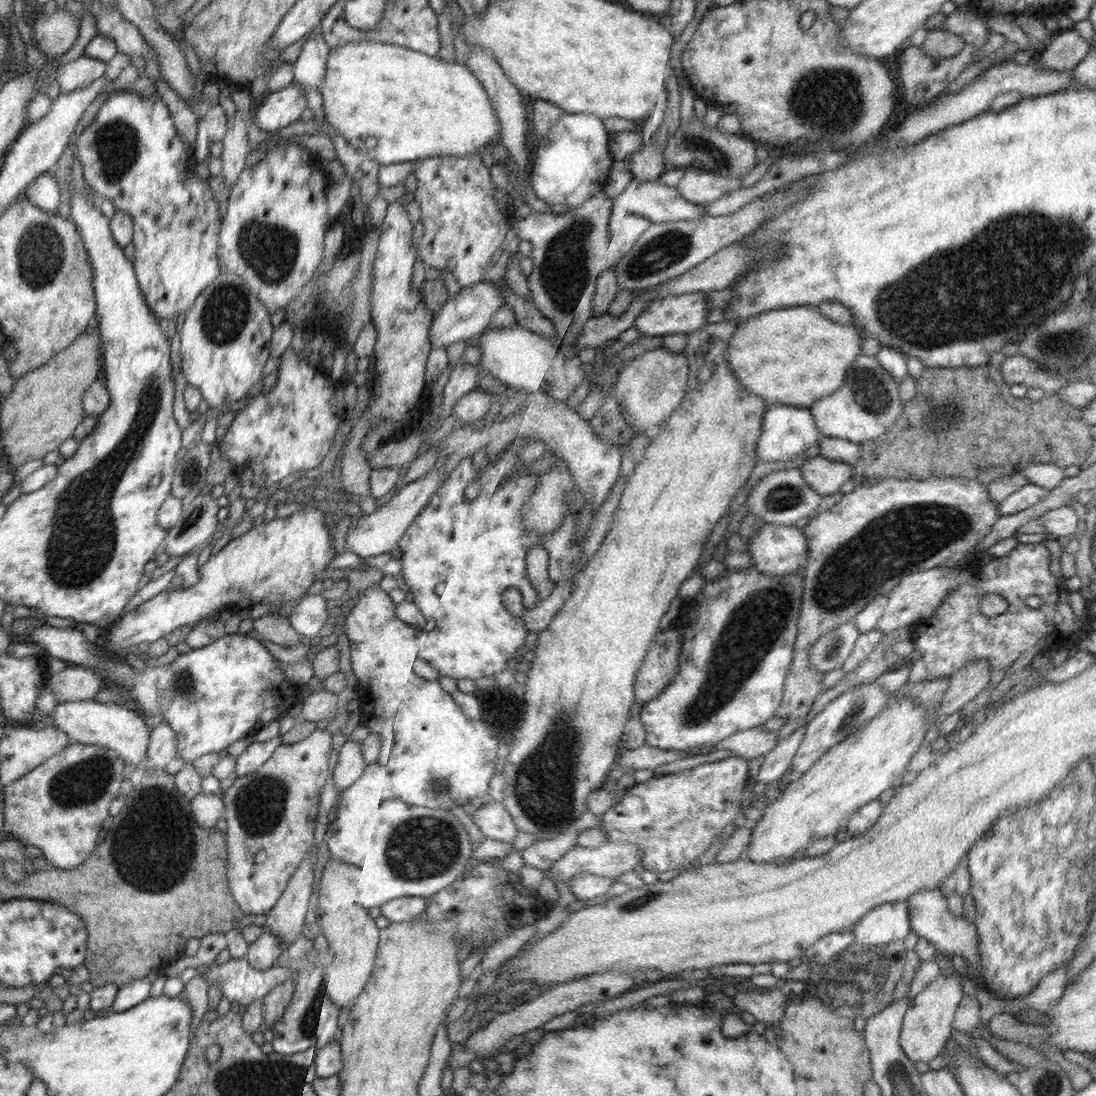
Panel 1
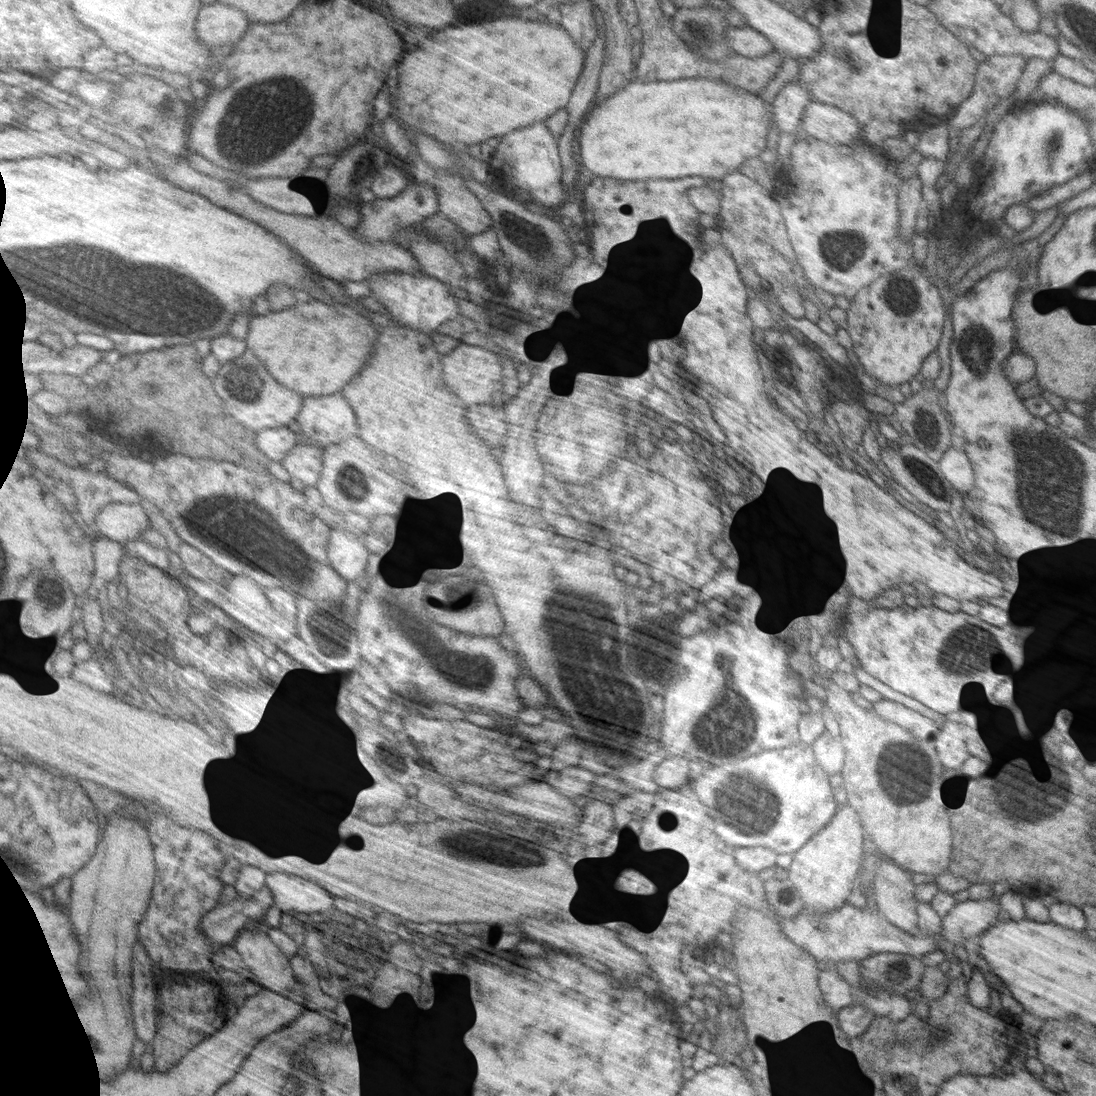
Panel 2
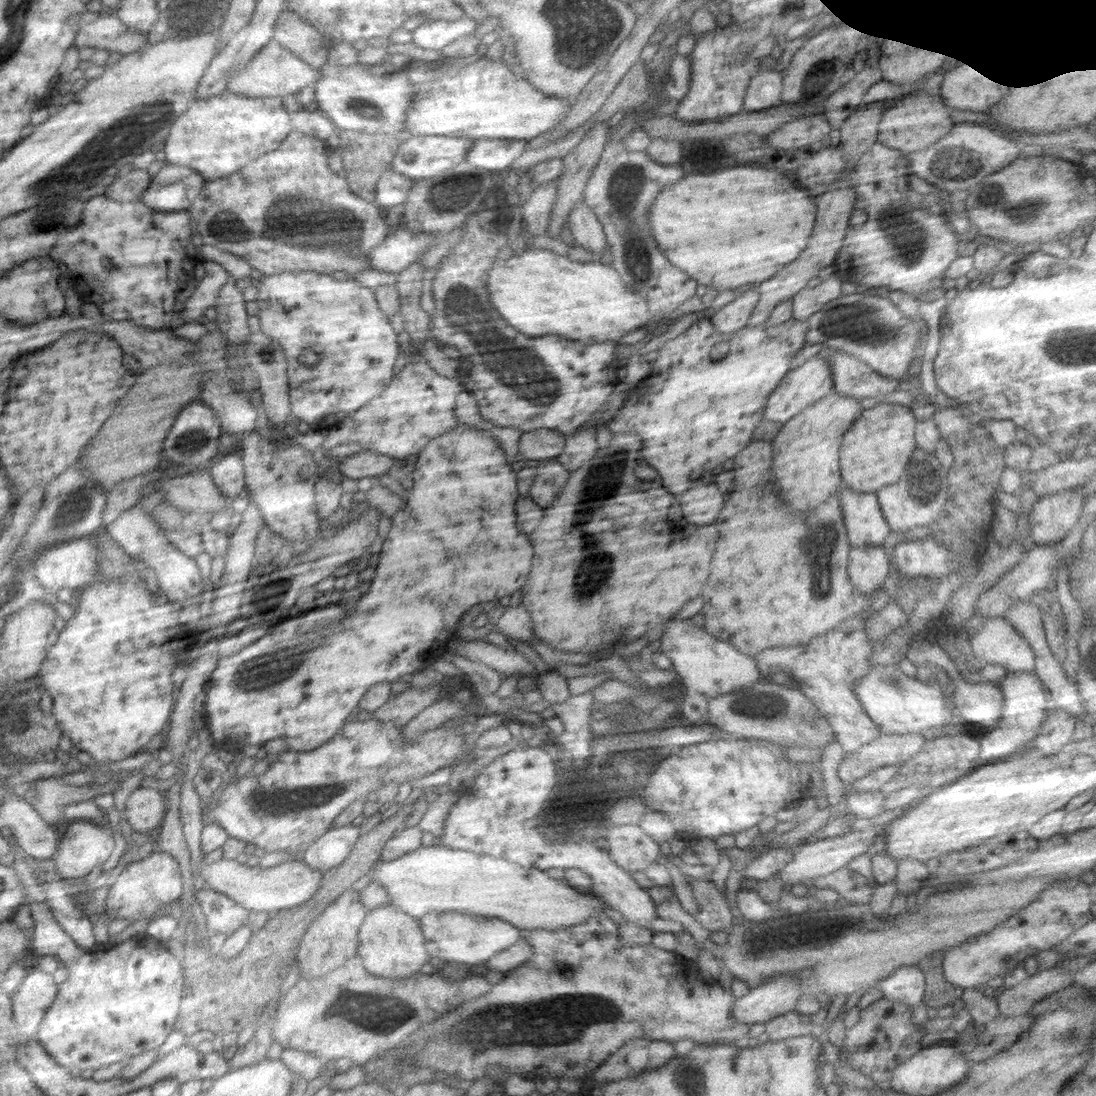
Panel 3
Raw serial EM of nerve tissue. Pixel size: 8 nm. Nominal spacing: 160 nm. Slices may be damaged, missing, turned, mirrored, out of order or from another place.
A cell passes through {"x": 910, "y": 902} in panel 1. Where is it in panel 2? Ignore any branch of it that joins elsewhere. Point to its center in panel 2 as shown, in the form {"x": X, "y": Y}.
{"x": 221, "y": 926}

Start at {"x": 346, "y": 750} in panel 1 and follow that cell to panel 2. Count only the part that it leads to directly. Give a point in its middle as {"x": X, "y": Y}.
{"x": 829, "y": 754}

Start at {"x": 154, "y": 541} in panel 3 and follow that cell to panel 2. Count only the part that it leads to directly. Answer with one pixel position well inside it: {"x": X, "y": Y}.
{"x": 956, "y": 468}

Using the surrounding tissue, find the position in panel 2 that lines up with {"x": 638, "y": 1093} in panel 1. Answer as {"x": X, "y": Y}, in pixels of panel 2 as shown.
{"x": 576, "y": 1056}

